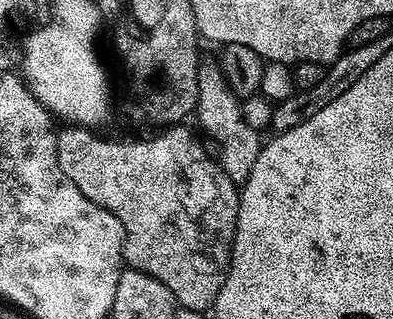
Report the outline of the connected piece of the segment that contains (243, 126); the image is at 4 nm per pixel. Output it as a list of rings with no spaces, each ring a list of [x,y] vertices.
[[[203,62],[196,71],[198,88],[196,89],[194,115],[199,125],[214,138],[214,143],[218,146],[216,158],[222,165],[222,172],[235,185],[241,185],[246,182],[248,173],[252,171],[252,165],[256,163],[260,135],[252,129],[252,125],[248,125],[248,121],[244,121],[240,101],[234,96],[232,89],[228,89],[217,62],[205,63]]]

